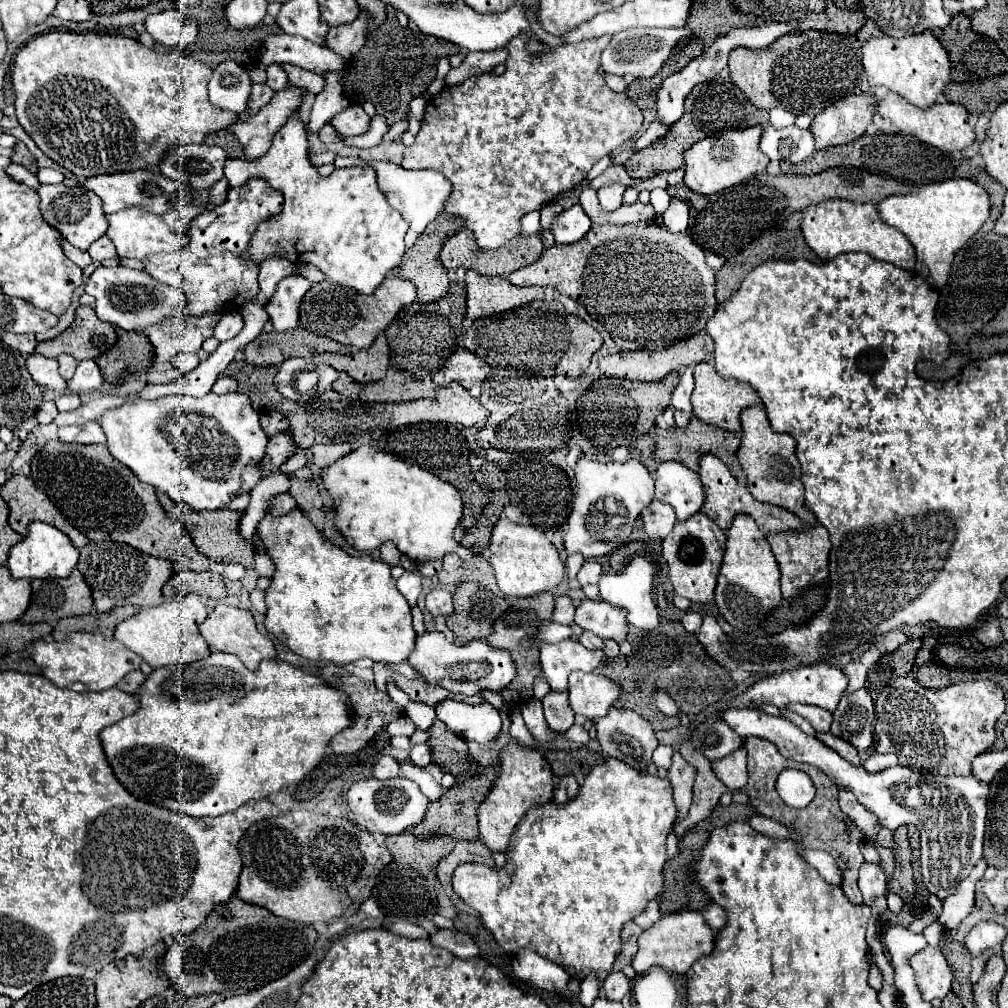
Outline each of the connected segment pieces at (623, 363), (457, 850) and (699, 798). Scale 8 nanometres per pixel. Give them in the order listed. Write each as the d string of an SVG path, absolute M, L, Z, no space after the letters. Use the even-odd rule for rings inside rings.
M702 330L700 334L674 344L670 348L664 350L638 350L638 352L618 352L618 354L610 354L606 358L602 358L598 362L600 370L604 376L608 378L626 378L626 380L640 380L640 382L654 382L654 380L662 380L666 378L670 372L682 368L682 366L690 366L690 364L698 364L698 362L710 362L714 356L714 342L710 338L710 334L706 330Z
M460 840L456 842L454 850L444 858L440 860L438 864L438 880L440 884L444 886L444 892L448 894L448 898L454 902L454 906L464 912L464 914L474 914L462 900L460 896L452 890L452 872L460 866L460 864L466 864L466 862L476 862L476 864L486 864L490 868L494 868L494 860L492 860L492 852L484 846L484 842L480 840L474 840L474 842L468 842L468 840Z
M690 740L684 741L680 746L680 754L684 756L687 762L690 762L696 769L696 782L694 782L694 798L692 798L692 806L690 812L684 820L680 820L674 826L674 834L676 838L682 838L690 828L694 828L700 820L708 818L714 810L714 806L718 804L720 796L724 792L728 792L728 788L714 778L711 762L700 752L696 750Z

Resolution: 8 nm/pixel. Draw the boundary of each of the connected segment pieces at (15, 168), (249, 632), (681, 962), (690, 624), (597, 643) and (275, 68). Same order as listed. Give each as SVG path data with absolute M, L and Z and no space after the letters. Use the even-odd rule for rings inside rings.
M11 163L6 169L6 174L13 180L25 184L26 186L37 190L40 186L36 174L32 174L22 165Z
M218 604L214 608L214 612L200 624L200 632L202 632L202 636L206 638L206 642L210 644L212 650L230 652L230 654L238 656L246 664L248 670L256 670L258 664L264 658L274 658L276 656L272 640L266 638L266 636L262 636L256 630L254 616L252 616L250 610L242 610L242 608L232 608L232 606L226 606L226 604Z
M700 912L666 914L640 934L638 952L630 966L638 974L646 972L652 966L660 966L660 968L666 968L668 972L676 972L676 974L686 974L698 958L708 956L714 950L714 940L716 940L716 932L710 928L710 924L706 924L706 920L702 918Z
M686 612L684 618L682 618L682 626L686 632L694 634L700 630L700 624L702 624L702 616L698 612Z
M584 632L578 640L580 640L582 646L586 646L586 648L590 648L590 650L598 650L598 648L602 648L602 638L594 636L592 632Z
M270 64L268 66L268 80L266 80L266 84L272 90L282 90L282 88L288 86L288 76L282 70L282 66L278 66L278 64Z

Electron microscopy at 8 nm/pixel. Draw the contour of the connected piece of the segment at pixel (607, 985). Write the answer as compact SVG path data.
M610 972L610 976L604 980L604 994L610 1000L622 1000L630 992L630 978L624 976L624 972Z

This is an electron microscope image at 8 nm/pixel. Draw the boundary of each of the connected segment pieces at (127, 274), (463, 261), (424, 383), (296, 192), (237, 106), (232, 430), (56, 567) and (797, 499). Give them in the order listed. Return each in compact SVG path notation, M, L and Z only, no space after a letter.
M124 266L96 268L88 278L86 292L96 298L96 314L102 322L138 332L162 322L164 318L180 318L178 310L186 306L186 294L180 288L162 284L142 270L132 270Z
M462 228L458 234L454 234L452 238L448 238L440 250L440 260L446 266L446 270L456 270L456 268L464 268L466 270L473 269L476 272L487 276L508 277L510 272L524 268L532 262L536 262L544 250L542 242L536 236L516 236L510 244L506 244L508 248L498 248L498 250L482 250L476 244L474 234L468 228Z
M392 366L388 376L374 384L358 384L350 380L350 376L340 374L340 380L334 382L334 390L348 398L368 403L408 402L418 400L418 398L432 398L434 396L434 376L416 378Z
M298 114L276 132L266 156L254 162L226 160L224 174L230 186L240 186L248 178L260 176L282 192L282 212L262 220L250 240L244 260L262 262L266 258L286 258L294 264L312 264L330 280L350 286L360 294L372 294L404 256L404 234L410 228L402 214L394 210L376 184L372 166L336 168L330 176L320 176L308 160L308 140Z
M224 60L214 68L214 76L208 84L210 102L222 110L234 112L244 118L248 112L246 102L250 96L252 80L242 66L232 60Z
M210 392L204 398L174 394L158 400L126 402L106 410L100 416L100 424L108 438L108 450L116 460L126 464L144 484L154 486L196 511L225 508L236 494L250 492L262 480L258 462L264 458L264 430L260 426L260 414L252 408L246 394Z
M32 522L28 526L28 536L16 544L10 550L8 568L14 578L66 578L78 564L78 550L72 546L70 538L60 532L58 528L44 524L44 522Z
M762 404L750 406L742 412L742 444L738 450L738 460L742 460L742 468L748 478L748 490L762 502L776 504L780 508L786 508L794 512L804 524L814 526L816 516L806 508L804 502L804 486L800 480L800 462L794 454L796 440L790 434L776 434L770 428L770 422L766 418L766 410Z

